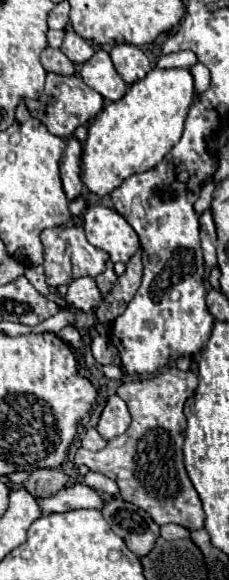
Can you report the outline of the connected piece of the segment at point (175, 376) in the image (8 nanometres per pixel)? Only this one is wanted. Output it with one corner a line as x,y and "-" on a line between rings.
169,369
165,373
159,373
159,377
143,377
143,379
133,379
127,381
119,387
117,395
127,403
127,409
131,413
131,425
129,429
111,439
105,449
93,453
87,449
77,449
73,463
75,465
87,465
91,471
103,473
107,477
111,477
113,481
117,481
119,489
121,489
121,497
125,501
131,501
133,505
139,505
157,525
165,525
165,523
177,523
189,531
195,529
203,529
205,525
205,513
203,513
203,505
199,495
195,493
195,487
183,467
183,433
185,433
185,415
183,415
183,405
185,401
195,393
197,389
197,375
193,371
179,371
179,369

